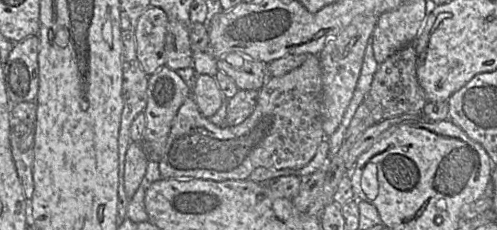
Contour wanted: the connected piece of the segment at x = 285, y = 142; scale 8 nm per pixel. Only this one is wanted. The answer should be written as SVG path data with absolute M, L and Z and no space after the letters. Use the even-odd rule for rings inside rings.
M307 55L298 68L279 77L270 77L259 90L253 113L241 124L219 127L204 117L192 96L179 108L158 162L163 179L196 178L213 181L246 180L258 167L269 169L300 169L308 164L326 136L322 127L321 107L323 85L321 65L317 55Z

